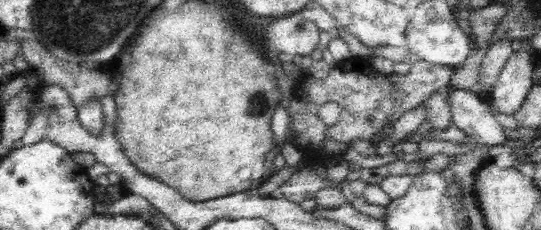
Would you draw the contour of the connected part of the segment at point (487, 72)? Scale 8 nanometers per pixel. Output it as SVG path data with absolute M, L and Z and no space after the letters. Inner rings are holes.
M501 38L501 42L493 43L491 49L487 50L481 61L481 75L477 81L477 96L486 99L493 89L503 66L514 53L511 48L512 43L507 38Z

